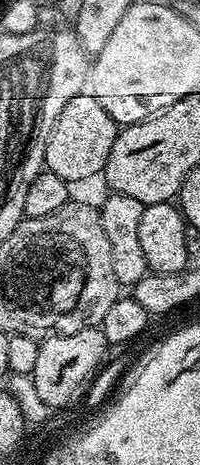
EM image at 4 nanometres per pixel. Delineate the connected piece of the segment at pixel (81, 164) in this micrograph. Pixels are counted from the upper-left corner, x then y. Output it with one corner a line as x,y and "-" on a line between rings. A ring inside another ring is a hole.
81,93
67,101
50,129
46,141
44,165
58,177
65,179
69,185
76,185
83,179
92,179
103,172
110,157
110,149
116,140
118,125
102,109
102,105
90,93

